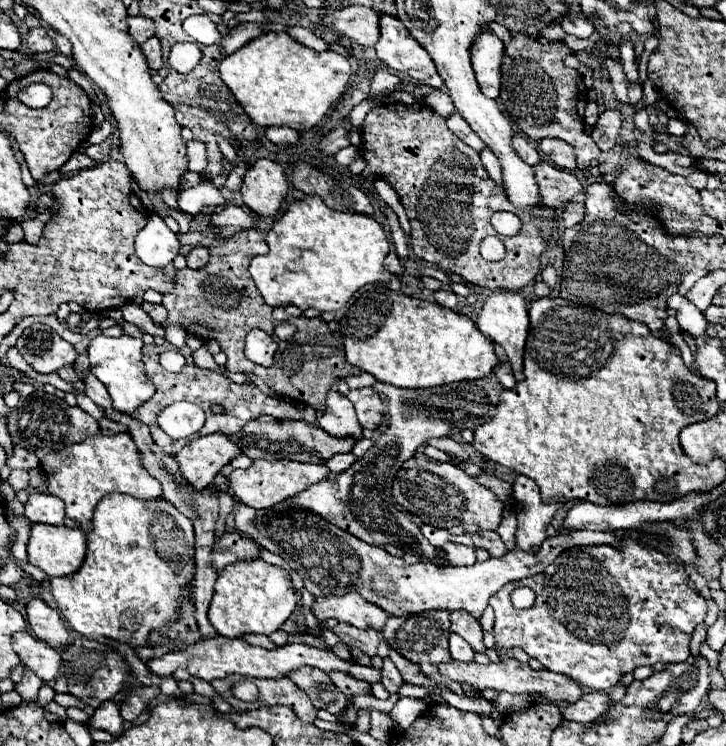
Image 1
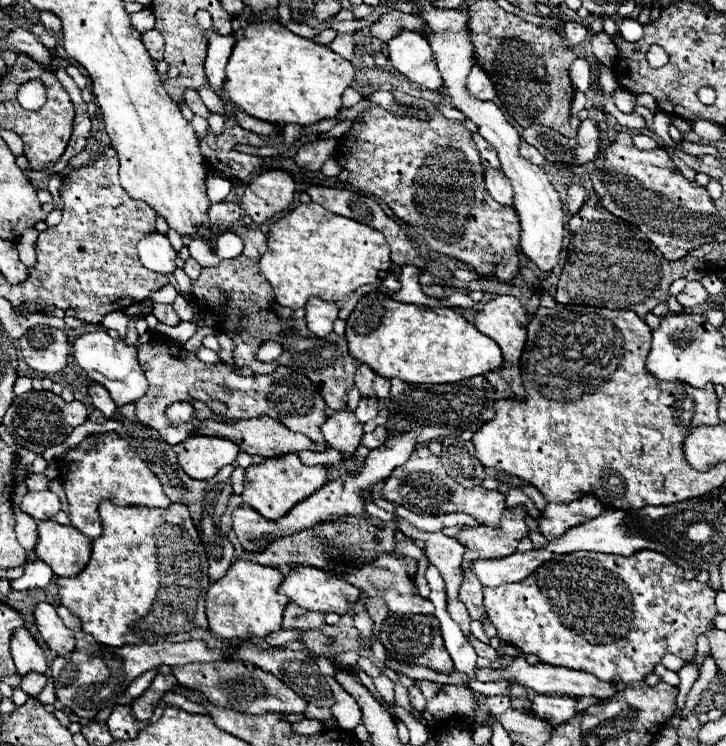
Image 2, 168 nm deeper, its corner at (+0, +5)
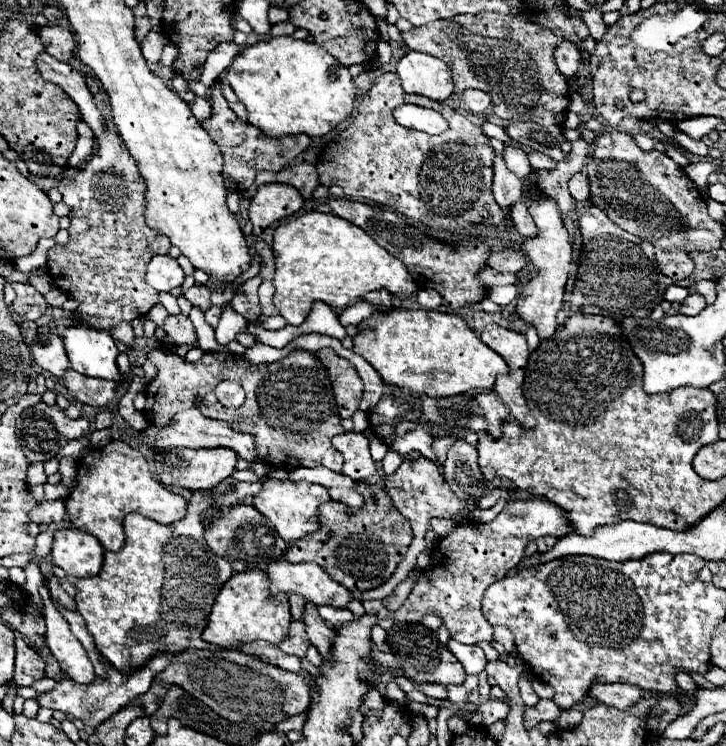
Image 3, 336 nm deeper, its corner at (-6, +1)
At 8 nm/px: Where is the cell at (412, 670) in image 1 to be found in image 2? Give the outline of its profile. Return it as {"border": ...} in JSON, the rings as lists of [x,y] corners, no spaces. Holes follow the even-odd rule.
{"border":[[[412,687],[412,689],[410,689],[410,705],[412,705],[412,709],[414,709],[418,715],[422,715],[422,711],[424,711],[424,707],[426,707],[426,699],[424,699],[424,695],[422,695],[422,691],[420,691],[418,687]]]}

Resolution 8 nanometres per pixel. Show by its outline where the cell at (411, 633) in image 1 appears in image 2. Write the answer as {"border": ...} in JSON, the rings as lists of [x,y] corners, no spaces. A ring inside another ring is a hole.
{"border":[[[390,615],[380,629],[380,641],[388,655],[400,663],[408,665],[424,665],[428,669],[440,671],[440,673],[452,673],[454,665],[448,657],[448,651],[444,649],[444,643],[440,641],[440,623],[434,615],[428,617],[404,617],[404,615]]]}

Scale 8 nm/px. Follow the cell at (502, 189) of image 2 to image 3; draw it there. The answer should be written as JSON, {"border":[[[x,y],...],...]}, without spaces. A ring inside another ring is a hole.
{"border":[[[522,201],[514,203],[514,205],[508,209],[508,213],[510,213],[510,219],[512,219],[512,223],[514,223],[514,229],[516,229],[520,235],[524,235],[524,237],[536,235],[536,225],[534,225],[534,221],[532,221],[532,217],[530,217],[530,213],[528,213],[528,209],[526,209],[526,205],[524,205]]]}

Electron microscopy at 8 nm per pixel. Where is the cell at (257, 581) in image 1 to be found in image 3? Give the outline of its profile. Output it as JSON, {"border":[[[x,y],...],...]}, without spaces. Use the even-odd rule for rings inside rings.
{"border":[[[250,569],[244,573],[234,573],[226,585],[220,589],[208,627],[202,633],[202,639],[214,645],[232,647],[236,643],[250,643],[256,639],[264,639],[272,645],[278,645],[286,635],[290,627],[290,603],[286,595],[274,597],[270,593],[268,577],[262,569]]]}

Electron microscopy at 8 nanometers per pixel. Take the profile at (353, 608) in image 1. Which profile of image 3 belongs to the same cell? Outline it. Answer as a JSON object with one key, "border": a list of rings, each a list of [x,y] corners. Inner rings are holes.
{"border":[[[284,559],[268,565],[270,577],[270,593],[294,593],[302,599],[320,605],[332,605],[346,609],[354,595],[344,587],[338,585],[330,575],[314,563],[288,563]]]}

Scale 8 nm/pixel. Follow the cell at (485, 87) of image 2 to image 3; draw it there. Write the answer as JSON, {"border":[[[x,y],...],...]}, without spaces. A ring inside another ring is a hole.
{"border":[[[466,89],[464,91],[464,105],[474,113],[484,113],[490,109],[492,97],[484,91],[478,91],[478,89]]]}

